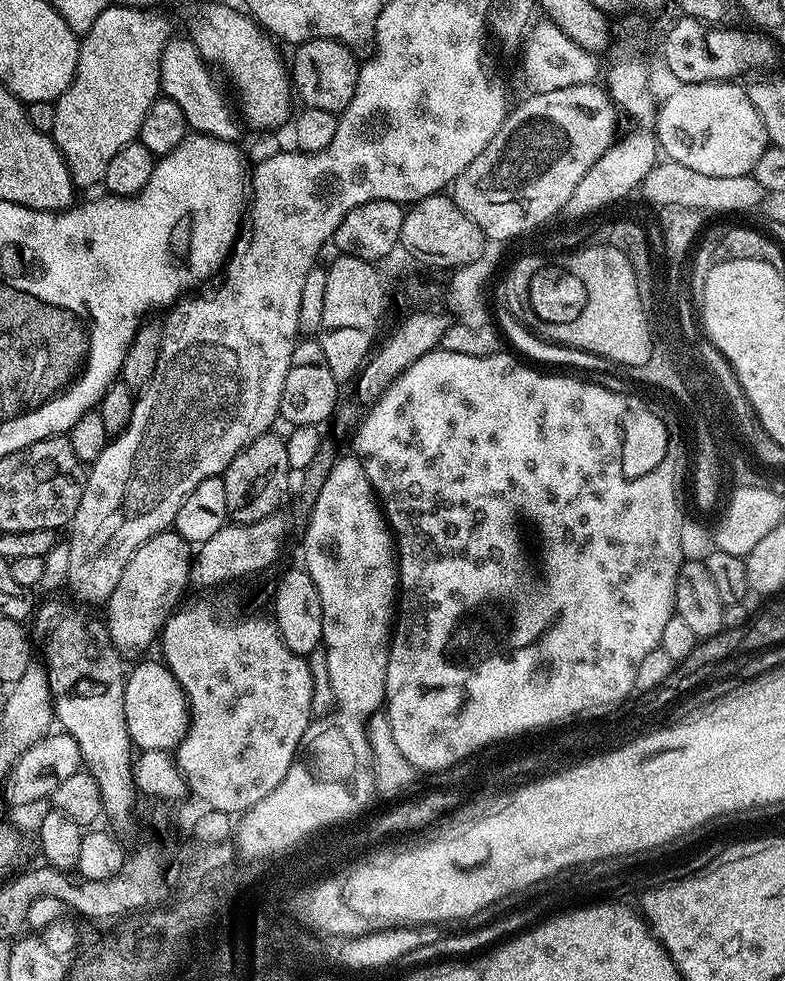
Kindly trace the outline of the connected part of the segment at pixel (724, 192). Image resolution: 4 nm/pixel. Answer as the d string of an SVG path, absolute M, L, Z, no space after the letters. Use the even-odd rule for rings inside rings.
M665 159L663 162L657 162L646 174L642 185L642 193L650 203L656 204L660 208L666 206L690 206L691 208L703 208L709 213L712 212L748 212L751 208L756 208L760 204L760 199L766 196L762 186L758 186L756 179L752 175L735 176L734 178L718 178L714 174L702 174L699 170L690 170L690 166L682 166L678 162Z

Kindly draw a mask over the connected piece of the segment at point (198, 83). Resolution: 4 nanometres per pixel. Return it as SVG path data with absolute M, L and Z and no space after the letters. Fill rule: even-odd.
M168 39L164 43L164 49L160 51L161 93L167 99L178 102L182 114L186 114L186 122L193 133L214 136L219 140L235 141L236 124L232 121L232 112L228 109L223 94L216 89L216 84L212 81L213 73L209 65L200 57L200 51L194 46L192 39L183 39Z

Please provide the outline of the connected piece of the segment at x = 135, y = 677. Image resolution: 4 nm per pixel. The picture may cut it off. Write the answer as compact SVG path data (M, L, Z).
M159 659L139 661L136 669L127 673L124 681L124 709L126 710L126 730L130 730L130 738L137 749L149 752L162 750L172 752L179 748L188 733L190 709L188 696L182 686L168 669L168 665Z

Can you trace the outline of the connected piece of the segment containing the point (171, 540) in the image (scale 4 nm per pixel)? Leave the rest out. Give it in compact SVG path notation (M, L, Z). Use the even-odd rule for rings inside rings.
M174 530L160 532L134 550L130 562L126 562L122 570L122 578L118 578L118 586L114 586L114 594L110 594L106 602L108 636L121 656L143 657L155 640L157 643L165 622L181 603L184 586L189 585L193 555L193 545Z

